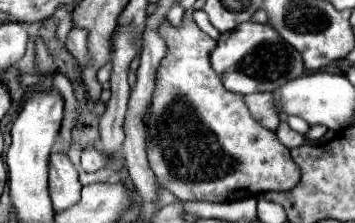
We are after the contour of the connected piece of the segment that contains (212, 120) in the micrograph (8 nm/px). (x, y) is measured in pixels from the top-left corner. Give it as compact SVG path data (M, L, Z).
M184 18L182 20L184 24L180 28L174 28L170 26L168 22L162 24L160 32L162 36L166 38L168 42L168 56L162 60L160 68L158 68L158 80L156 80L156 90L154 90L154 100L152 100L152 106L150 106L150 112L146 114L146 128L148 128L148 158L150 158L150 168L154 170L156 178L158 178L158 184L162 184L164 190L172 192L178 200L208 200L208 202L234 202L234 200L242 200L242 198L252 198L252 196L258 196L262 192L286 192L286 190L292 190L298 182L300 182L300 170L296 166L296 162L292 160L290 156L290 150L278 140L276 132L268 130L268 128L262 128L262 124L256 124L256 120L250 116L246 104L244 104L244 96L242 94L234 94L234 92L228 92L224 86L222 86L222 78L212 70L212 64L210 64L210 52L216 48L216 42L206 34L202 32L194 20L190 18Z

